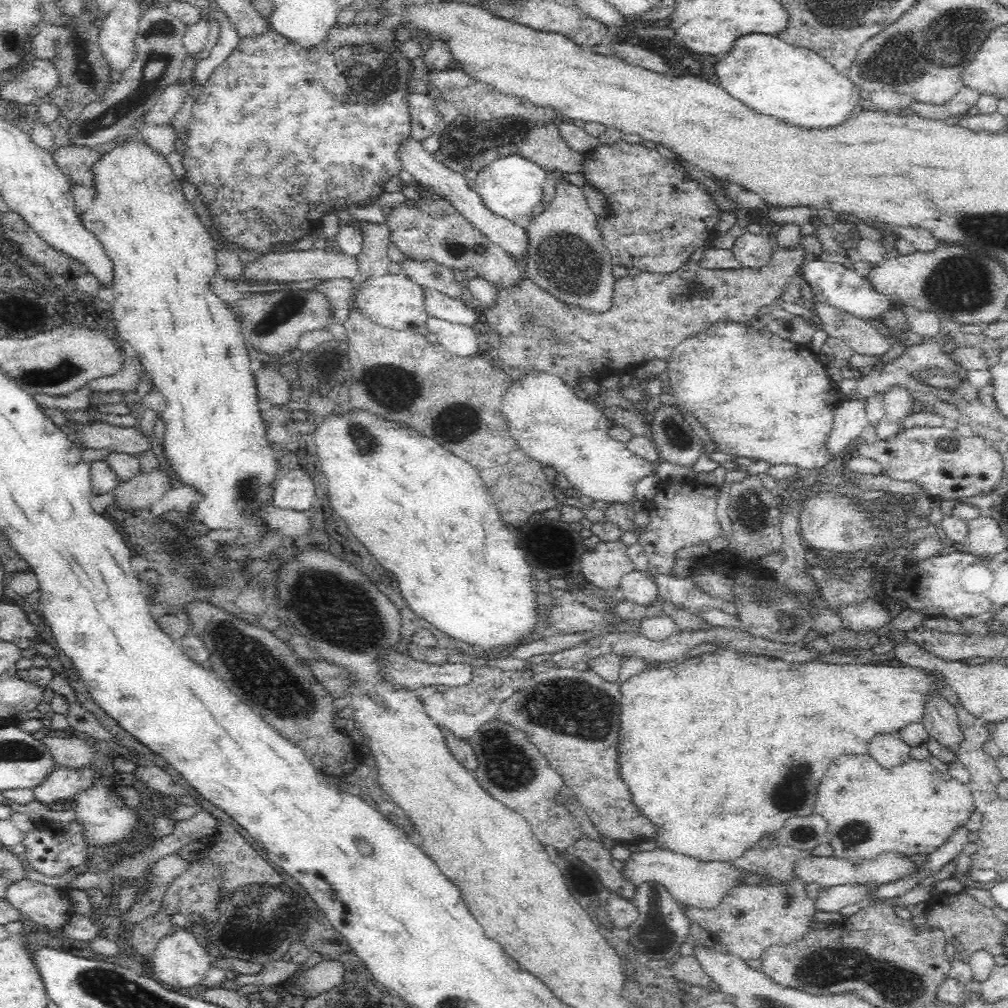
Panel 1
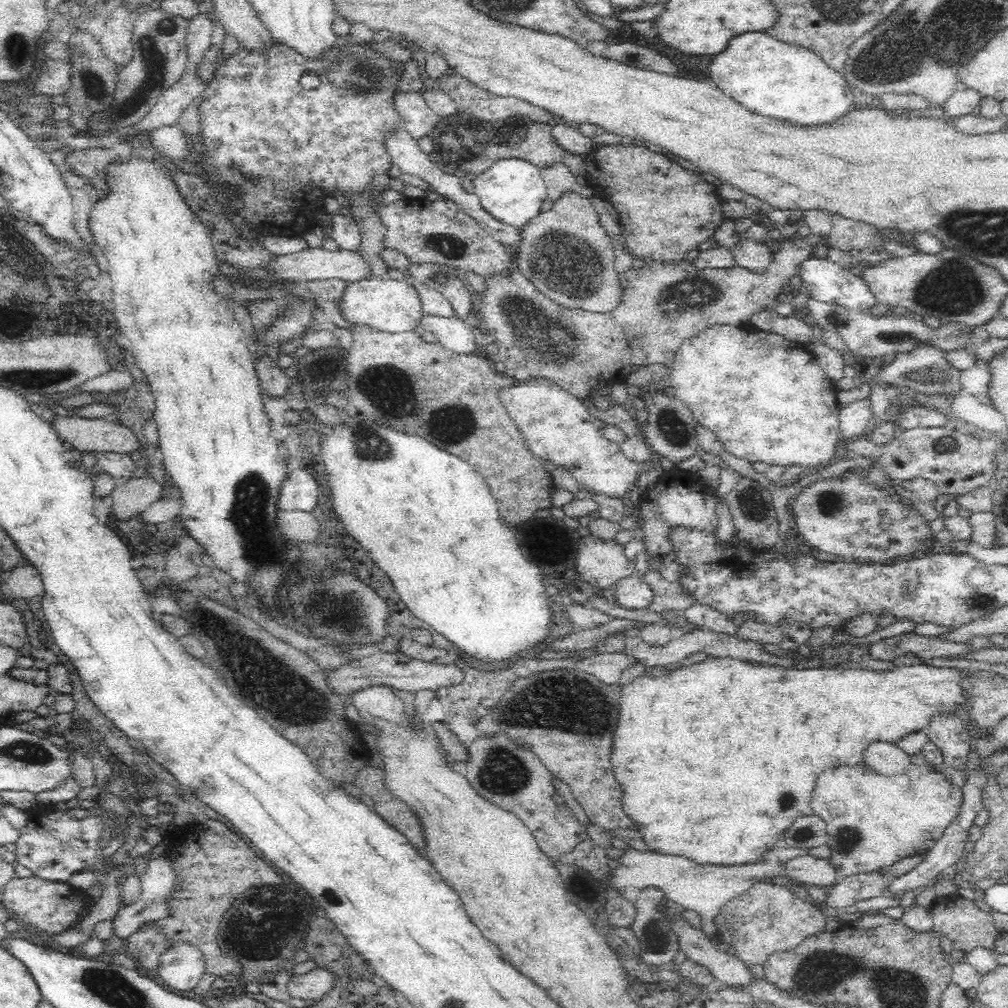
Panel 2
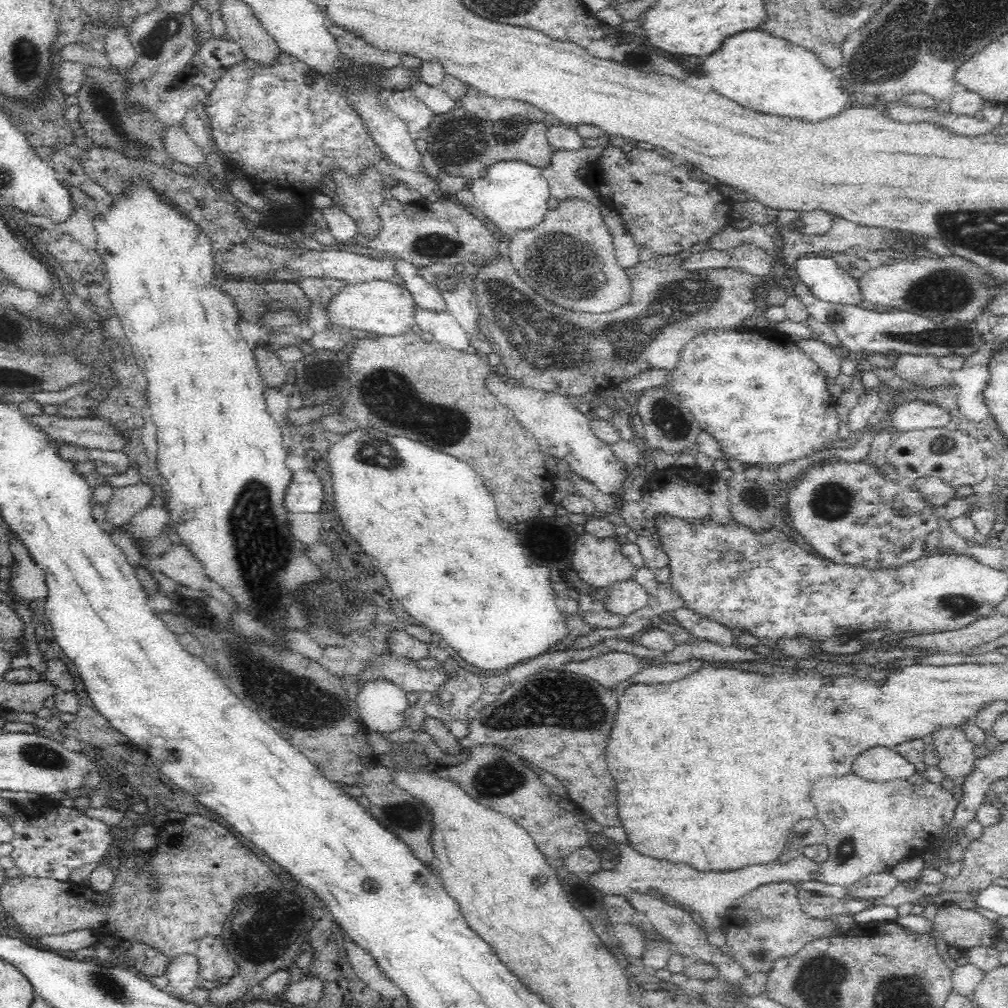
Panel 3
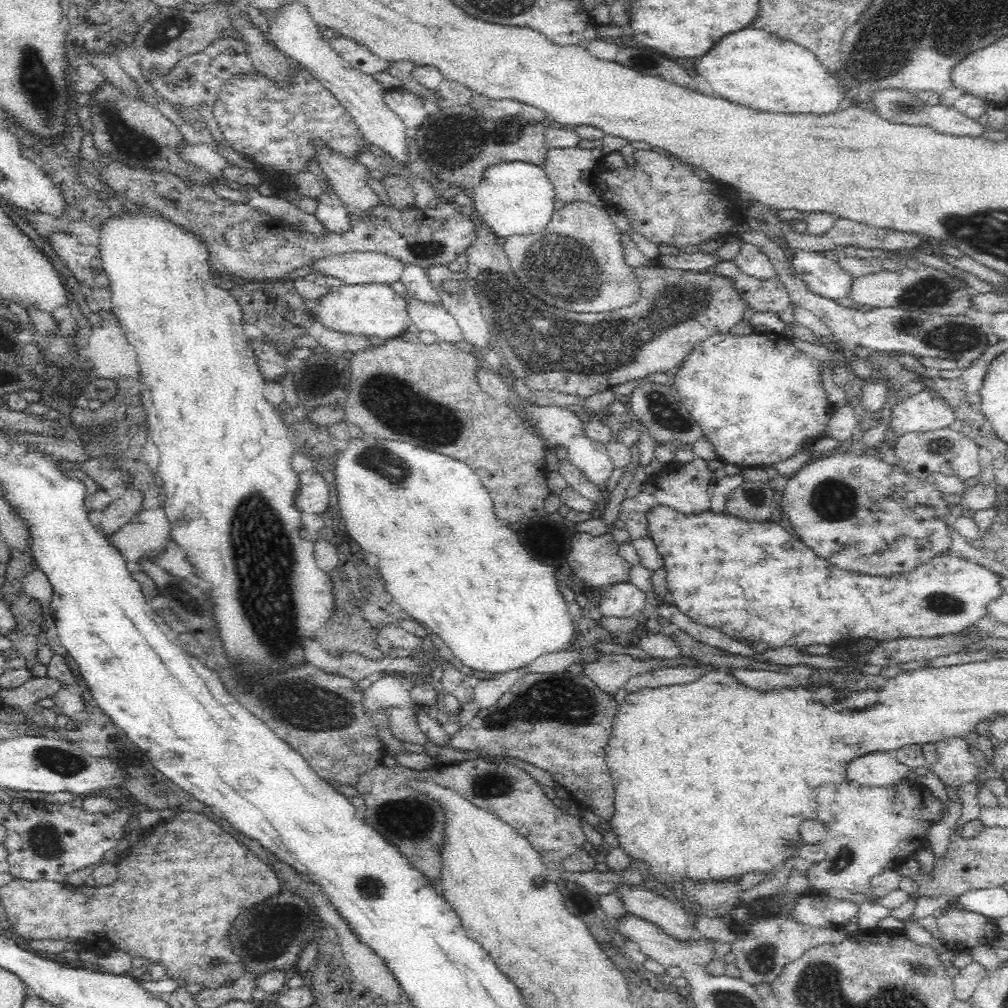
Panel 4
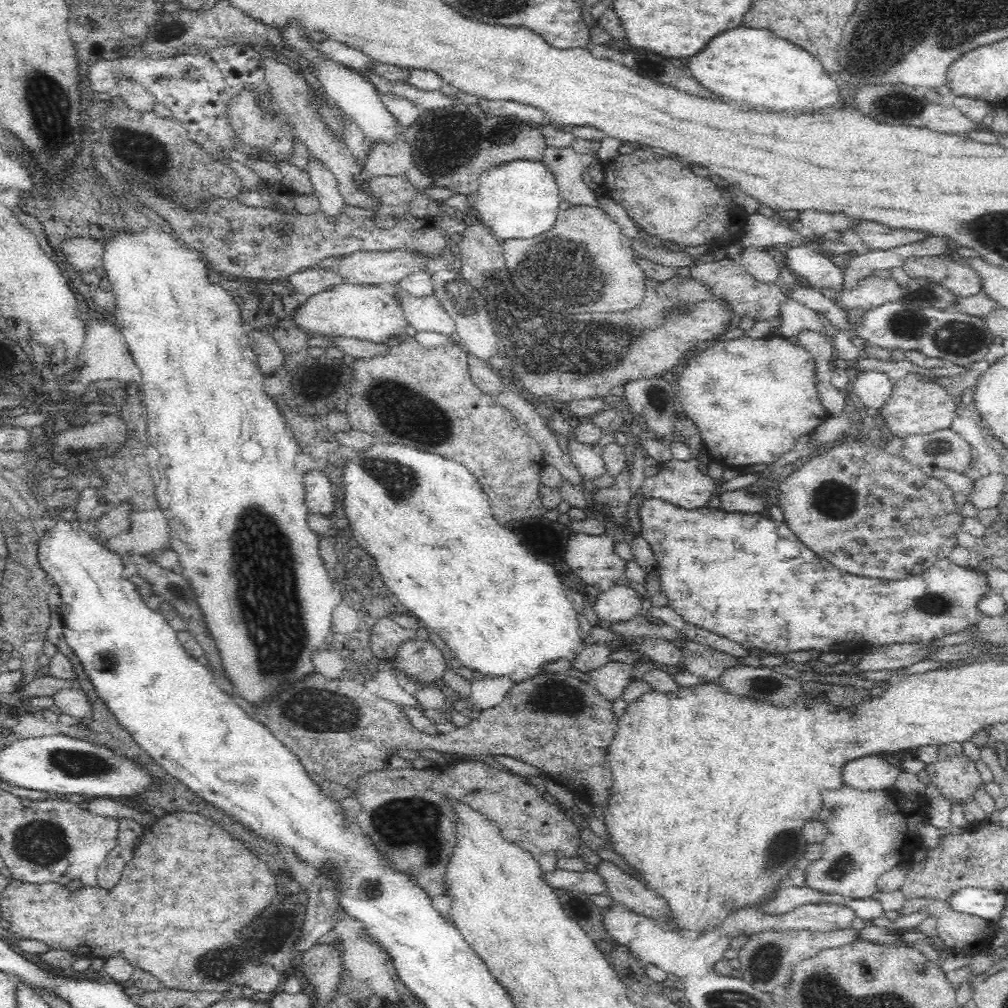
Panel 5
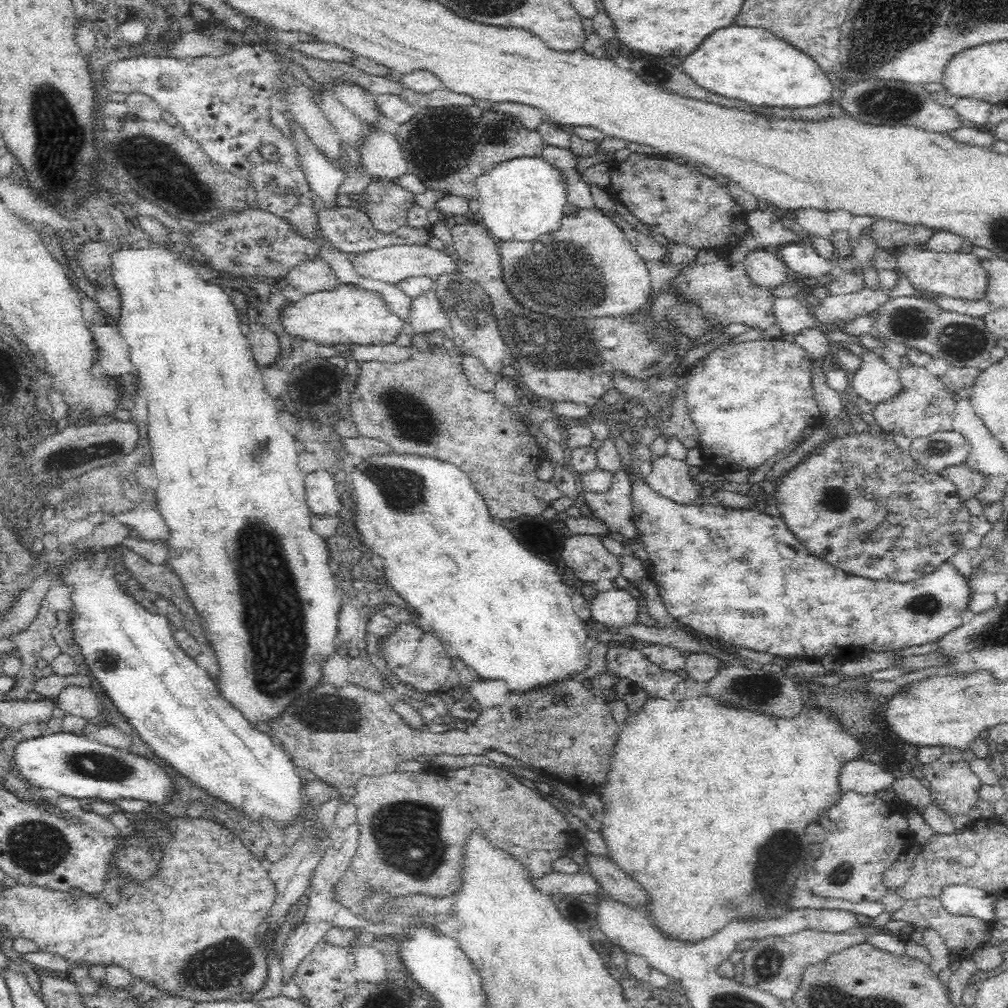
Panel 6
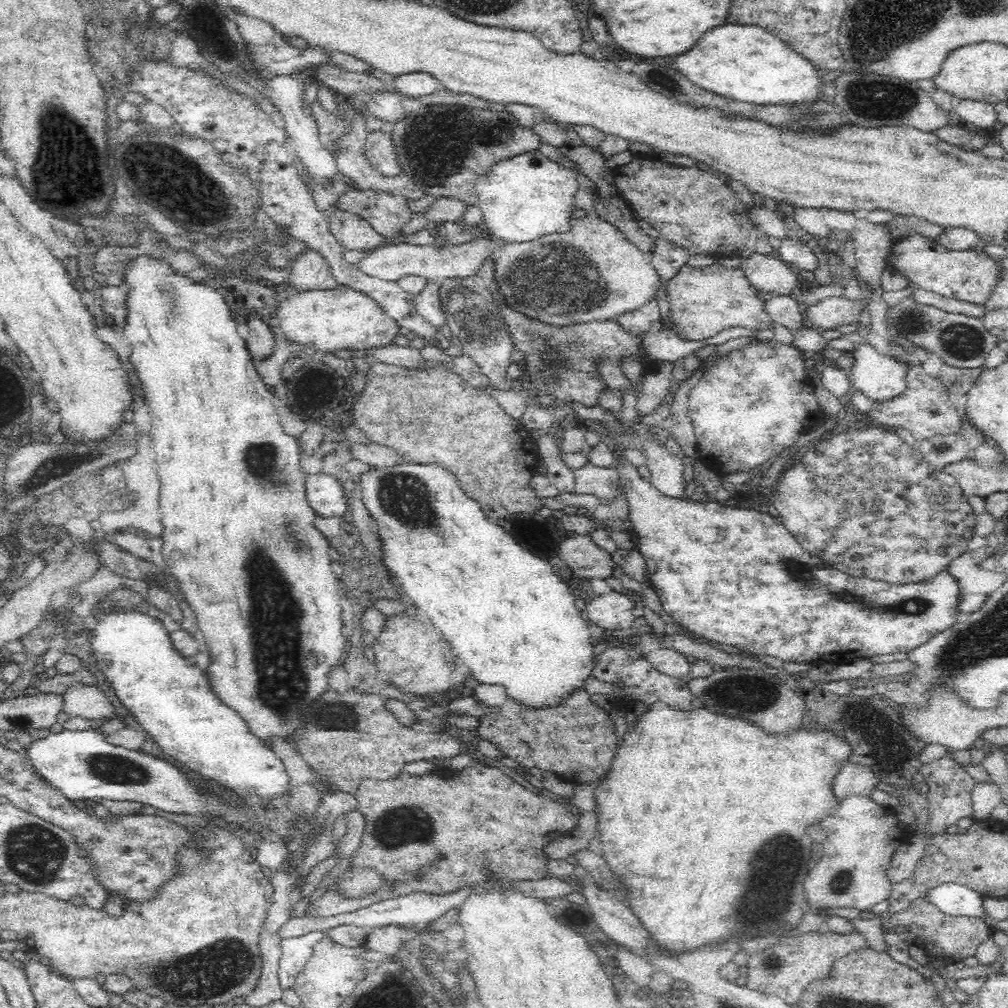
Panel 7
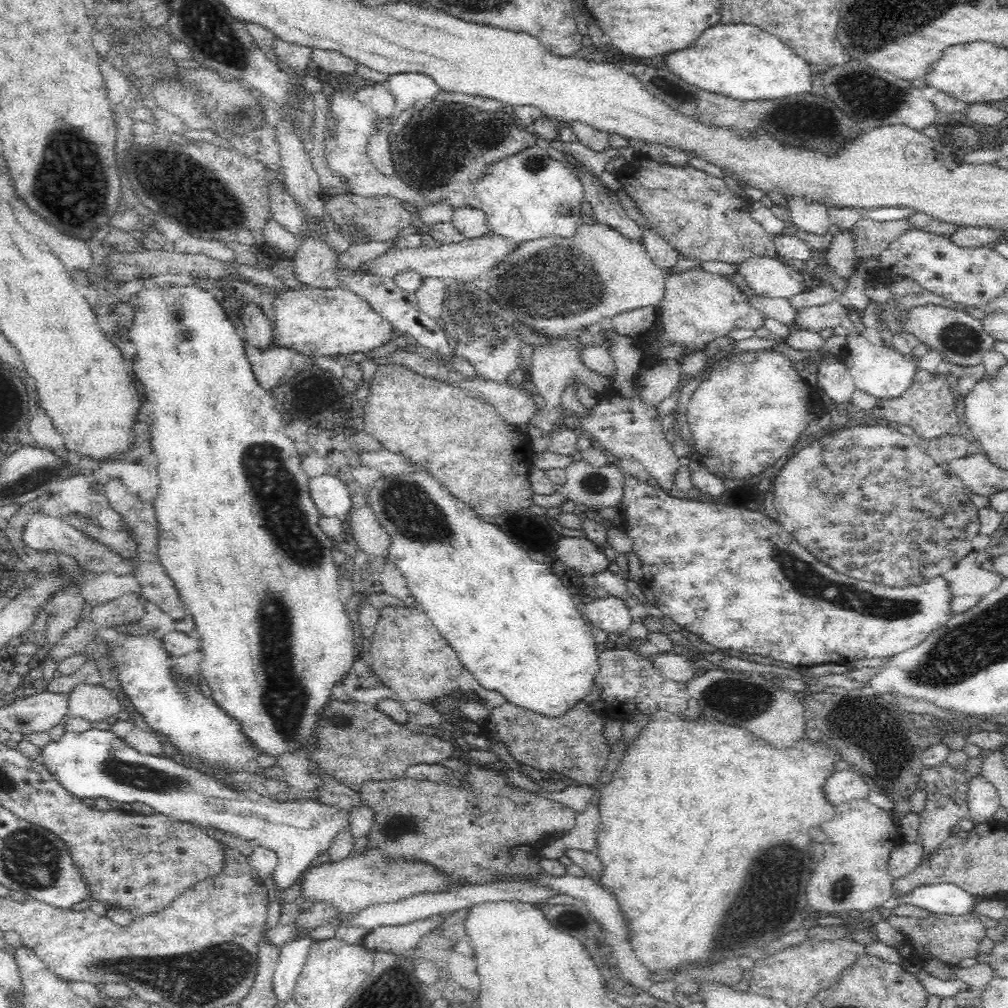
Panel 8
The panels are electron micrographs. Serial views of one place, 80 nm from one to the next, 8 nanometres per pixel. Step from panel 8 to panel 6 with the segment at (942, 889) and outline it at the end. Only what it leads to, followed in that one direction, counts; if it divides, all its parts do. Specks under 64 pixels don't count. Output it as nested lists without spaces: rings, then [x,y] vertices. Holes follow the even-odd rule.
[[[966,885],[948,886],[944,888],[940,901],[952,914],[975,916],[989,924],[995,921],[998,897],[985,890]]]

